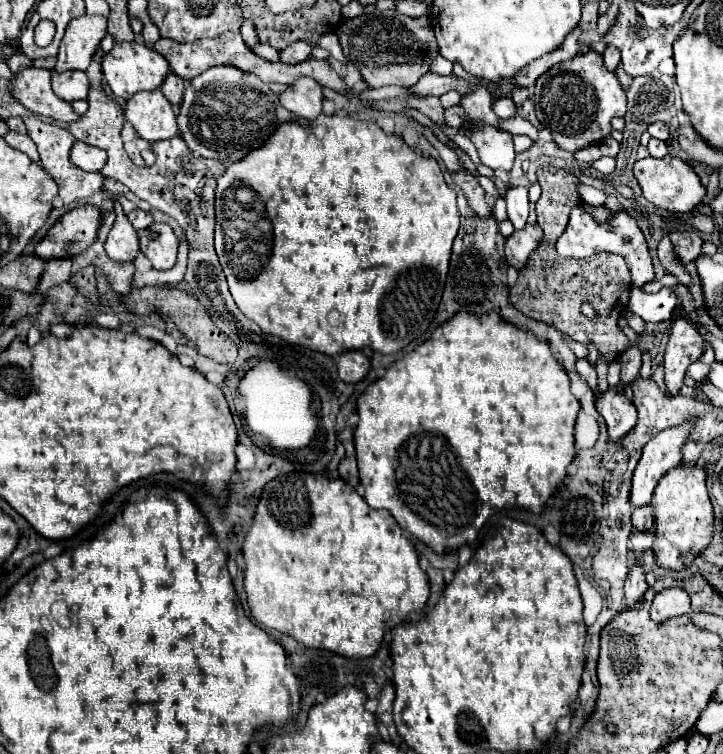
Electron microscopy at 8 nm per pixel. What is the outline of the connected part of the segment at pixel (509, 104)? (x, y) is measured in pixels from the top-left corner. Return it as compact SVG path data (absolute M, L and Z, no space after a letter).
M511 97L495 100L492 108L495 114L503 119L514 117L517 114L517 108Z

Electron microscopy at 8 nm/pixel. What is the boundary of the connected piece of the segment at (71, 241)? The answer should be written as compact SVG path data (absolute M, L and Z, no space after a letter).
M84 204L72 208L36 244L36 254L46 260L82 254L94 244L100 230L100 220L102 210L98 206Z

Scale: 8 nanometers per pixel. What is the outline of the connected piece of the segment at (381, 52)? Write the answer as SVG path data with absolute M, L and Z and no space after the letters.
M374 12L370 16L358 16L352 20L346 20L336 34L340 36L340 44L344 50L344 56L350 64L358 68L364 82L370 88L382 88L382 86L414 86L430 68L430 58L438 54L438 44L434 38L434 30L430 26L428 16L422 18L408 18L398 12Z

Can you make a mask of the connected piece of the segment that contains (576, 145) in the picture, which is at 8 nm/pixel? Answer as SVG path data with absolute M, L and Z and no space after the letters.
M594 50L578 54L570 62L556 64L542 74L536 80L534 100L538 120L546 130L550 130L554 142L568 152L576 152L606 138L612 130L610 120L626 114L626 92L616 74L604 66L602 56Z

